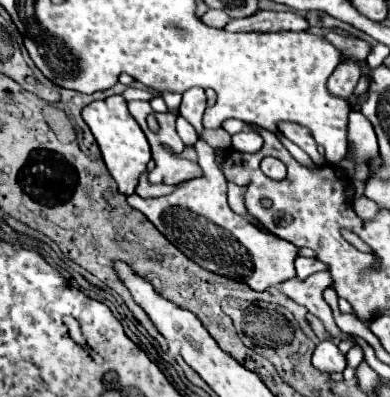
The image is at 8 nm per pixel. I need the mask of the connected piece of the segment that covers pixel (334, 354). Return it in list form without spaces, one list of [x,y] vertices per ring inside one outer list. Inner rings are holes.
[[[329,340],[321,342],[313,356],[311,356],[311,364],[321,370],[323,374],[333,374],[333,372],[343,372],[345,370],[345,356],[337,350],[337,346]]]

